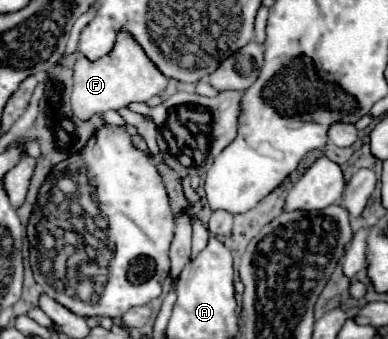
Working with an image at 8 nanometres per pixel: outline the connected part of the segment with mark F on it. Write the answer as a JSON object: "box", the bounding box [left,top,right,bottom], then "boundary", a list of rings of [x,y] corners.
{"box":[71,29,167,119],"boundary":[[[125,29],[117,31],[115,47],[95,61],[87,57],[79,57],[73,67],[73,95],[71,105],[73,113],[79,119],[89,119],[91,115],[99,115],[107,109],[127,107],[131,101],[147,101],[153,95],[161,95],[167,87],[167,77],[157,69],[157,65],[147,57],[143,47],[133,39],[133,35]]]}

